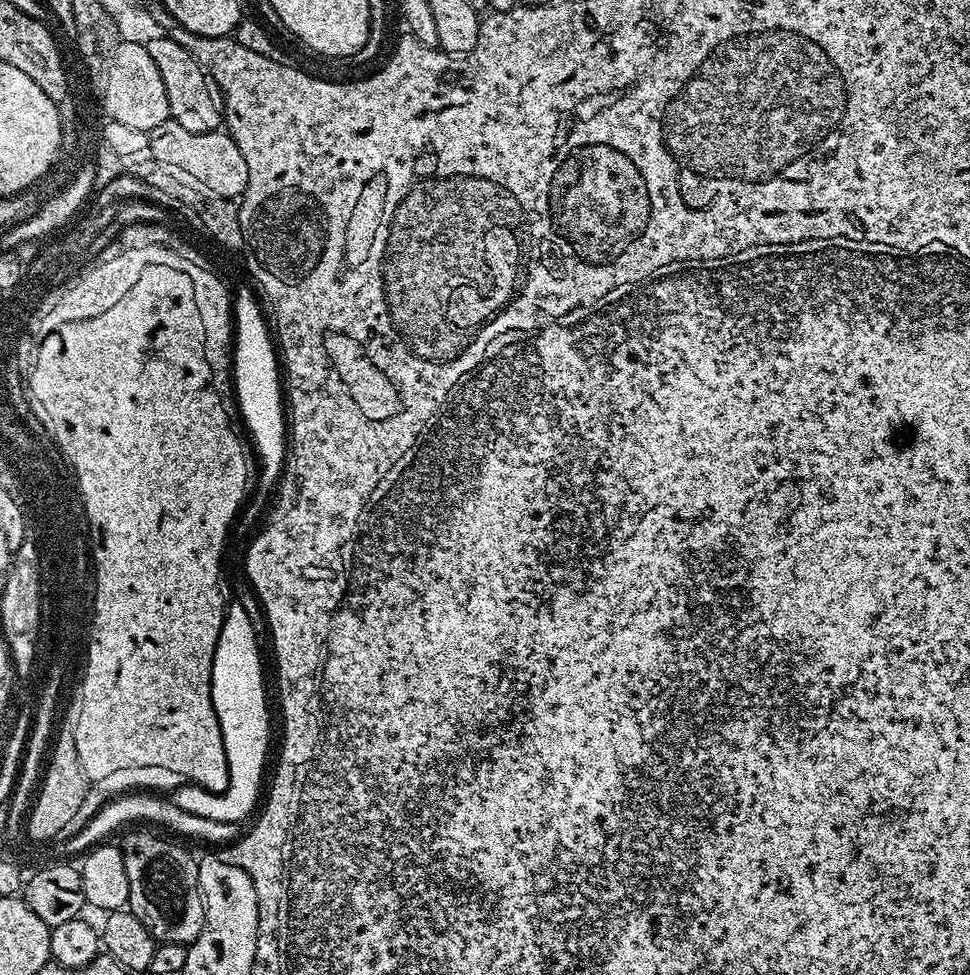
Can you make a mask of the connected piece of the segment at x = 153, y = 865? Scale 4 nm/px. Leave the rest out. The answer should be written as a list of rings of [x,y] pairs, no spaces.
[[[140,830],[129,831],[132,833],[122,843],[128,879],[127,907],[160,944],[190,945],[204,925],[204,899],[200,897],[197,861],[194,856],[192,860],[191,854],[183,848],[185,845],[175,839],[165,838],[152,830],[136,831]]]

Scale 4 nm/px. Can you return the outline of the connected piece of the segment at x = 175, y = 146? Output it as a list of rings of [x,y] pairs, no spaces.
[[[169,118],[162,122],[162,126],[154,126],[154,130],[148,133],[148,152],[153,160],[186,170],[186,174],[194,174],[194,177],[210,186],[215,194],[239,198],[248,185],[246,158],[242,158],[242,150],[238,150],[236,141],[224,130],[194,134],[194,130],[186,130],[186,126]]]

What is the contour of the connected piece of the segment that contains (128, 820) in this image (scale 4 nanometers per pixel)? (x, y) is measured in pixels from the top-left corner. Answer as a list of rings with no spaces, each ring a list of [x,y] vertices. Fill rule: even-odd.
[[[135,790],[129,791],[119,798],[108,800],[87,817],[89,820],[85,822],[84,828],[78,829],[77,832],[61,846],[60,852],[64,855],[61,857],[72,858],[68,856],[74,855],[75,852],[80,852],[79,854],[87,853],[93,846],[107,841],[109,837],[111,837],[108,835],[110,835],[111,832],[118,831],[123,824],[132,824],[128,826],[136,826],[139,825],[136,824],[139,820],[145,820],[145,822],[148,823],[145,825],[155,826],[157,829],[165,828],[165,830],[160,830],[171,834],[173,837],[183,838],[185,841],[201,840],[204,844],[229,843],[228,845],[231,845],[233,842],[241,839],[242,828],[239,823],[233,822],[227,824],[226,822],[218,822],[214,818],[202,818],[198,814],[190,814],[186,810],[179,808],[175,799],[168,798],[168,800],[163,800],[163,798],[165,798],[163,795],[153,794],[148,790]],[[152,824],[157,824],[157,826]],[[180,836],[185,836],[185,838]]]

